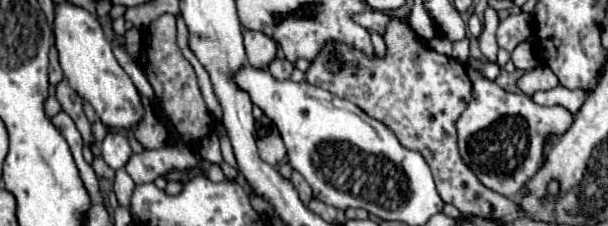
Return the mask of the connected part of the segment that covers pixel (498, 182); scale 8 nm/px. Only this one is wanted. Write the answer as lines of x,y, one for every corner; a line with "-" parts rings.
468,69
472,81
472,101
468,103
466,111
458,119
458,145
464,163
474,171
474,175
490,189
504,197
516,197
524,189
524,185
536,175
542,155
544,155
544,139
548,133
562,135
570,125
574,115
564,107
540,107
532,101
532,97
524,93
508,93
498,87
494,81
480,77
476,71

